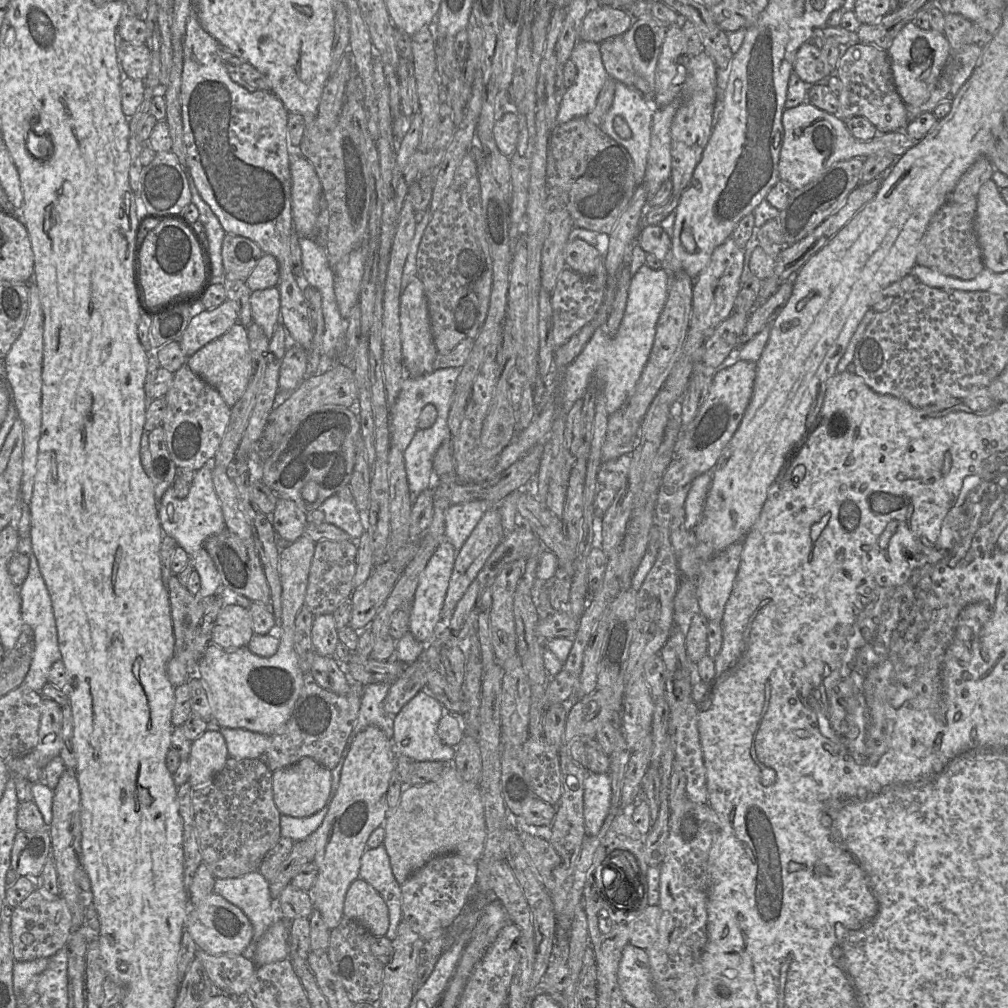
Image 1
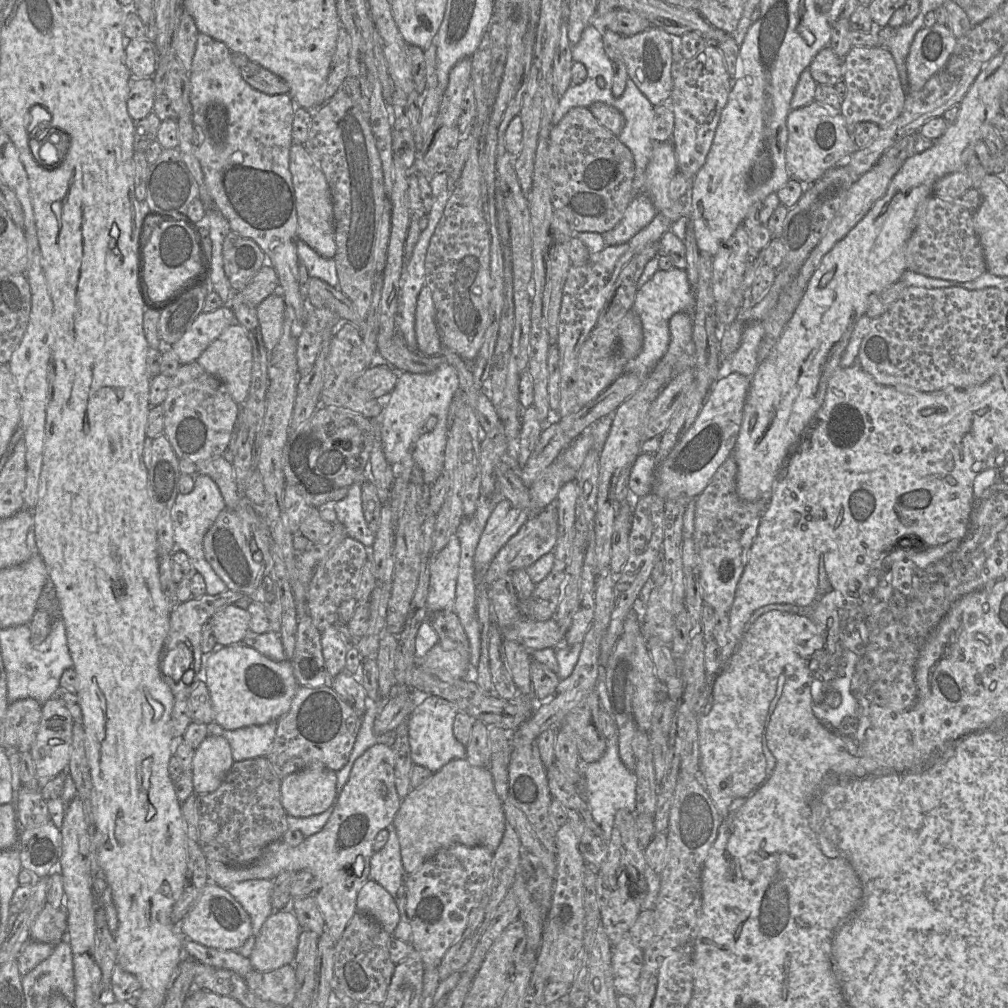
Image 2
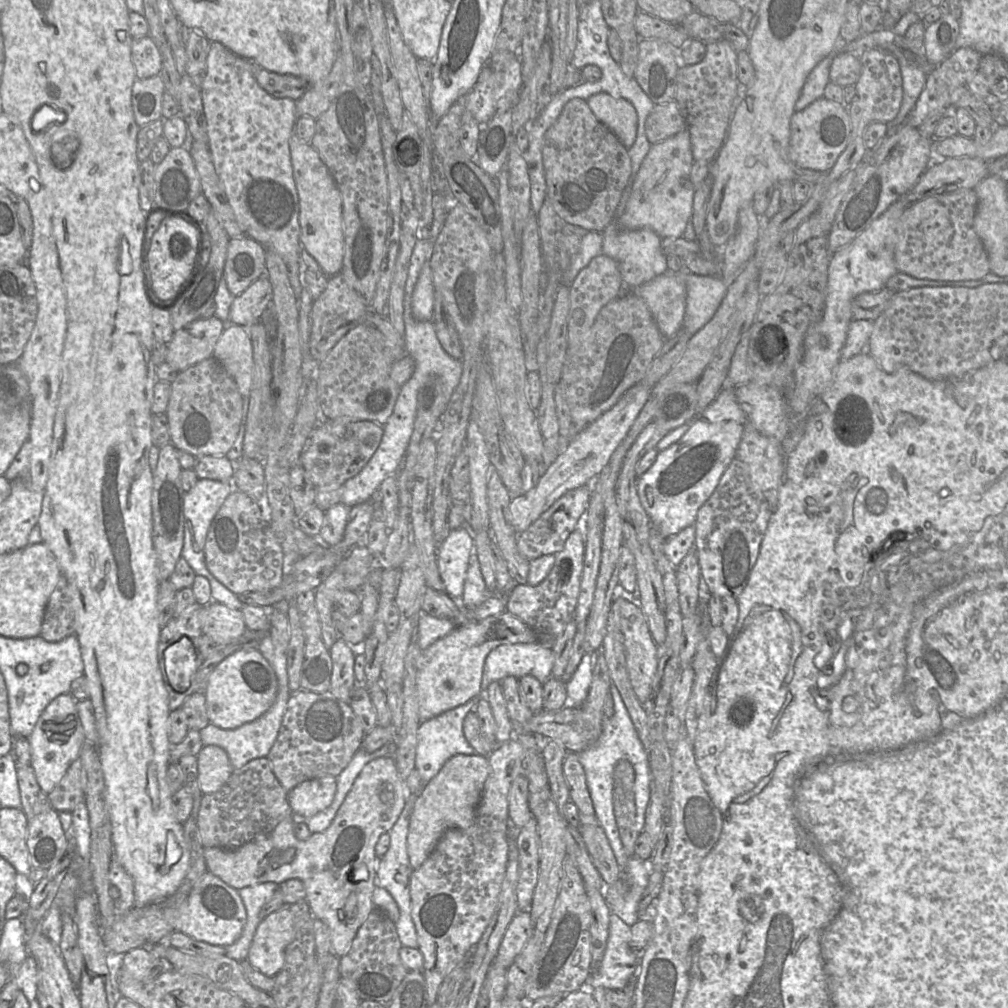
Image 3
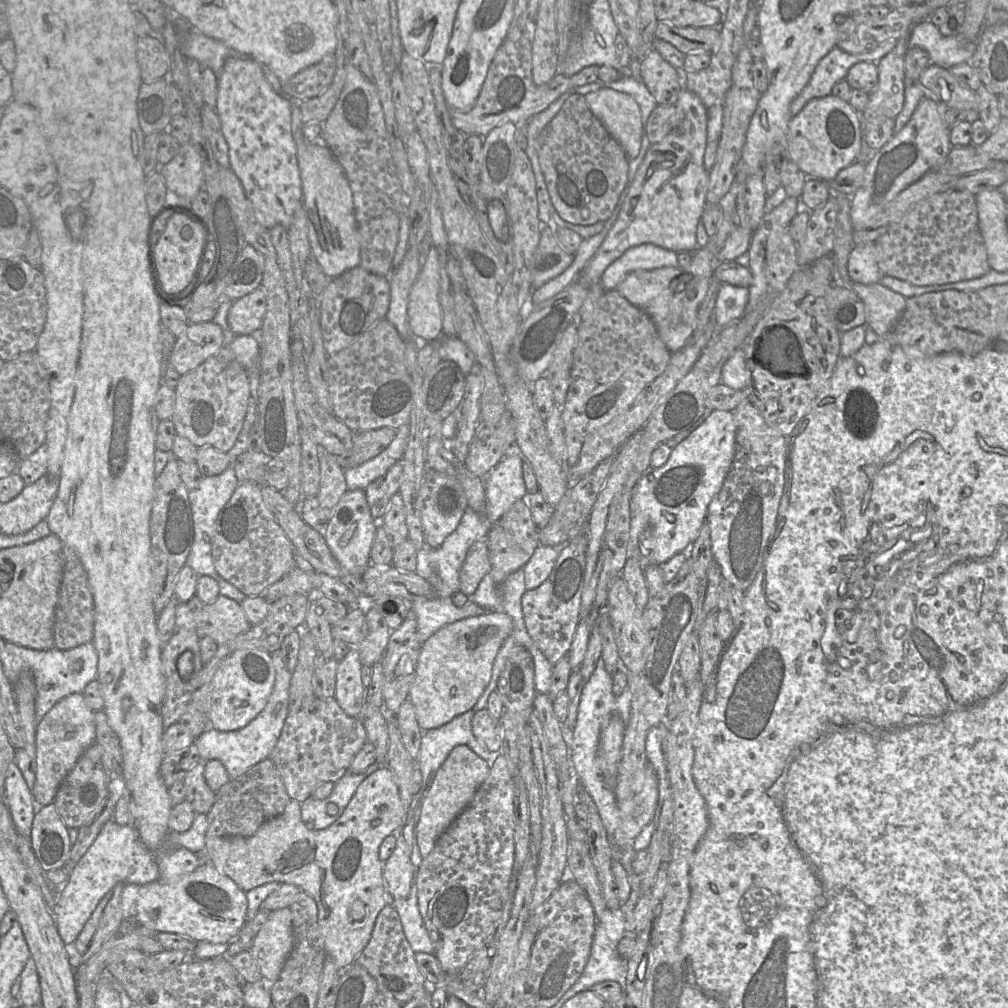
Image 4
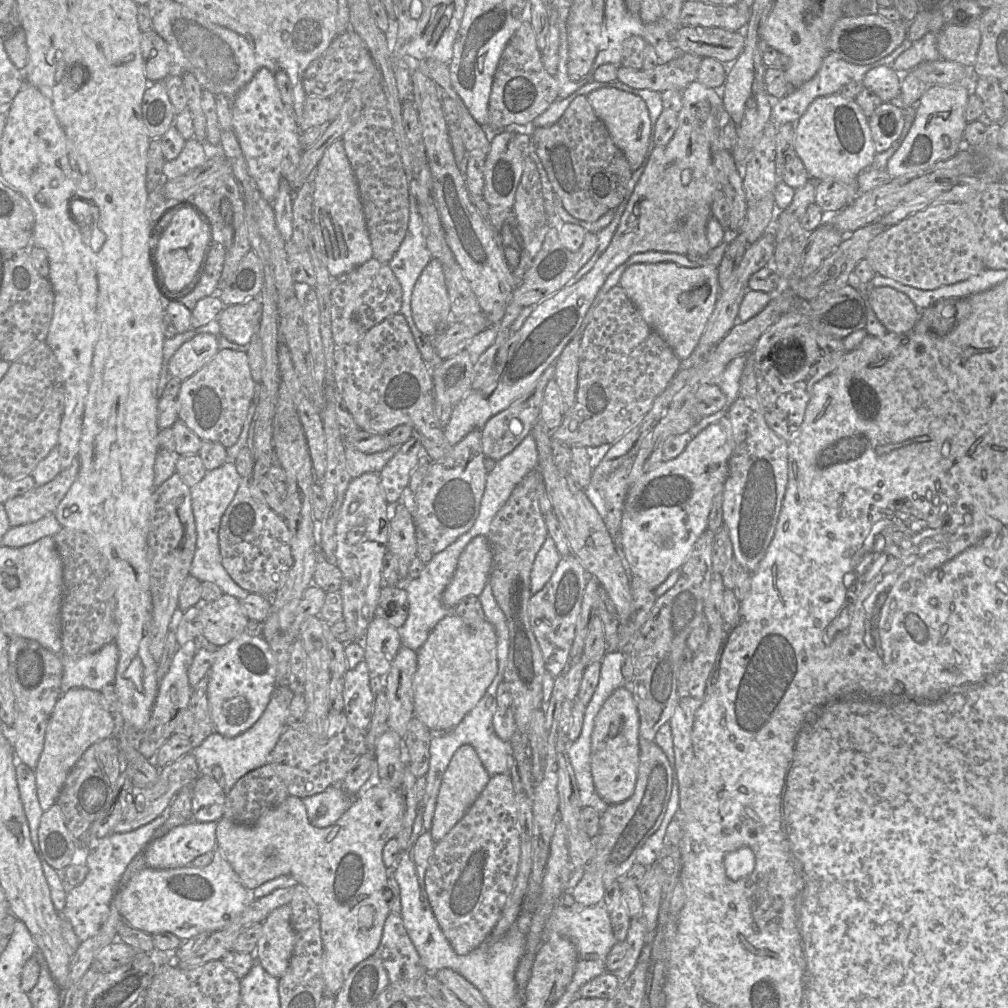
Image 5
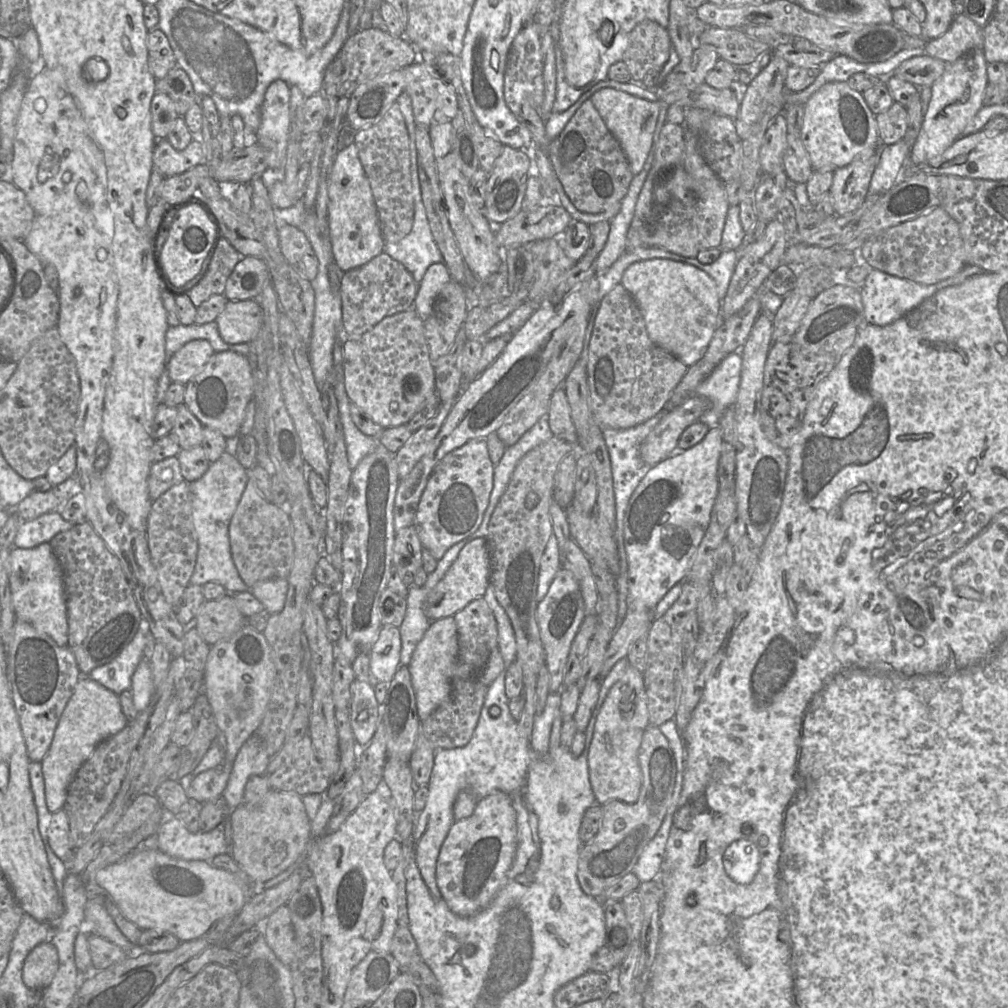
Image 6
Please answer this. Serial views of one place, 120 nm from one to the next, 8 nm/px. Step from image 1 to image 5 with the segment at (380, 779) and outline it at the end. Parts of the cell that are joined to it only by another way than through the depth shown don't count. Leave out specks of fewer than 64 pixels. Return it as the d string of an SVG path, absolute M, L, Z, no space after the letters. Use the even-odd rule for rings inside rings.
M379 784L354 797L344 814L326 828L312 826L302 799L289 795L252 825L221 818L217 822L216 839L217 849L223 853L250 892L282 875L306 887L320 914L325 990L326 993L336 994L350 972L360 962L371 957L380 944L385 921L391 913L389 901L392 898L382 851L385 844L396 837L400 828L401 798L396 789Z

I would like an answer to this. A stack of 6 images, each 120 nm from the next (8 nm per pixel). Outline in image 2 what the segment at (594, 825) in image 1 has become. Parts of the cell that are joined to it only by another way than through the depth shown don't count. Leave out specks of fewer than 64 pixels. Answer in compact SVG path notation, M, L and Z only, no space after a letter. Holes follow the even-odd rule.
M617 734L607 740L603 756L588 765L583 771L583 795L591 810L593 819L603 832L603 839L609 841L616 812L620 809L636 813L636 776L627 768L619 757Z

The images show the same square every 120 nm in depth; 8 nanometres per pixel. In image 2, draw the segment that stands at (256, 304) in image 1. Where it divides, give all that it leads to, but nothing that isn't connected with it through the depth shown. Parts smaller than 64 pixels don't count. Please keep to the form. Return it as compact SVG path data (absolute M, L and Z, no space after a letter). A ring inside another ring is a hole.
M275 292L265 298L257 307L263 342L270 352L277 345L285 322L286 304L283 296Z

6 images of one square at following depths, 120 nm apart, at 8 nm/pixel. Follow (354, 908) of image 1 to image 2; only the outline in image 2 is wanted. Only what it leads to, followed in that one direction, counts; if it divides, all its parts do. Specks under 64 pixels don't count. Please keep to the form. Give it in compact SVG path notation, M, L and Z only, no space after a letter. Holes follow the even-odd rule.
M368 880L359 890L356 908L357 912L377 921L389 934L394 932L400 919L398 907L392 895L373 880Z

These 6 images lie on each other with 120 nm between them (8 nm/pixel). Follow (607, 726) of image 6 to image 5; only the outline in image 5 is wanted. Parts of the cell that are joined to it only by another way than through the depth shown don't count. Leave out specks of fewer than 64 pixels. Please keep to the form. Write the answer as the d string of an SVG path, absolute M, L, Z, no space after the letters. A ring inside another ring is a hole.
M616 689L595 717L591 736L591 773L596 792L608 805L624 802L632 796L640 761L639 714L631 690Z

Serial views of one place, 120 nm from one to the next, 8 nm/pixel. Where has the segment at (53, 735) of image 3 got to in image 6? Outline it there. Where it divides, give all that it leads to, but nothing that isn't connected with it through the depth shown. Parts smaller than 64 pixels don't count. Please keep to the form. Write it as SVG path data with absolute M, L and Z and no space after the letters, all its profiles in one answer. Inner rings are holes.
M82 676L61 714L49 750L41 761L46 804L51 813L63 808L73 776L96 747L127 724L118 695L90 677Z

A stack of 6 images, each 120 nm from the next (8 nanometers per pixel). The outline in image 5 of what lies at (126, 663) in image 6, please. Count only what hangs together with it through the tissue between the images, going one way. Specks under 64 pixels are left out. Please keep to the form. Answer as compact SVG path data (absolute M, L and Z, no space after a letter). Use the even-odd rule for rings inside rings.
M114 642L99 651L80 657L62 656L63 675L61 692L72 688L88 688L100 691L106 684L113 684L119 658Z

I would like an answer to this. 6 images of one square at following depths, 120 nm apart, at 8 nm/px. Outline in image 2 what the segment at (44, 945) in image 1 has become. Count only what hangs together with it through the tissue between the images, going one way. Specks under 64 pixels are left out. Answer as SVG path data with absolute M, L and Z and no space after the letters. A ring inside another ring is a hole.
M48 902L30 929L30 940L58 945L66 937L67 911L54 909Z

